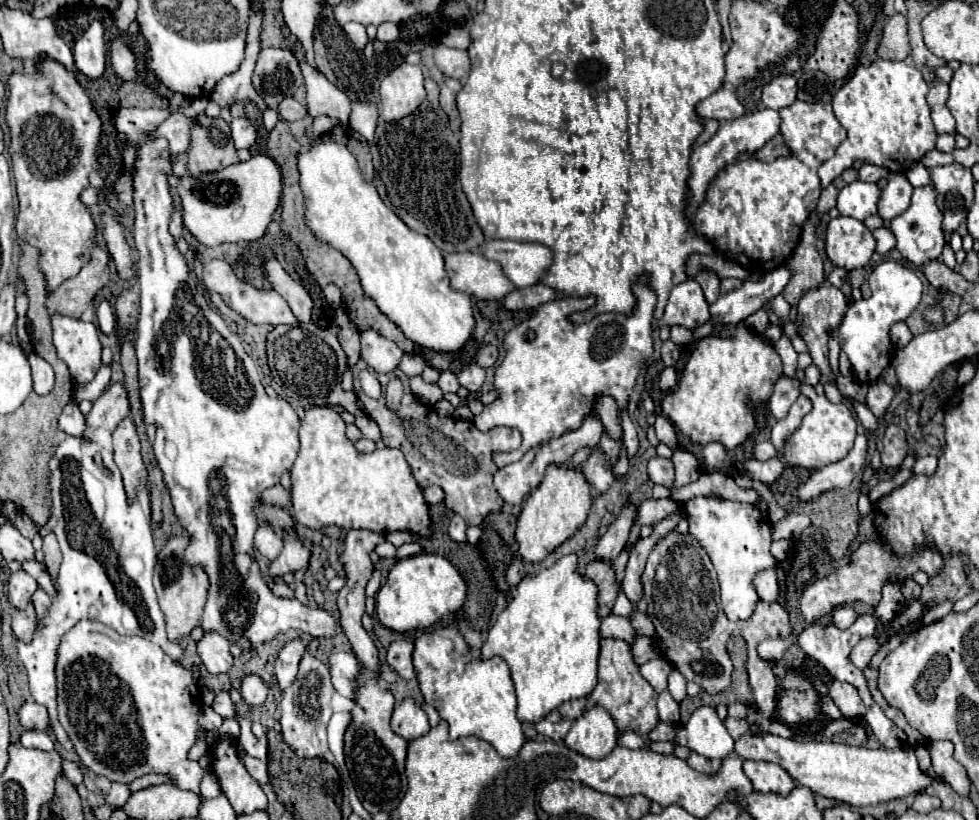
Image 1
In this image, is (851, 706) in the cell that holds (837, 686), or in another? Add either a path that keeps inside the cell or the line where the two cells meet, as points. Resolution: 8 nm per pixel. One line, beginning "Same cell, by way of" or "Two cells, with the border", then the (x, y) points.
Same cell, by way of (842, 697)

